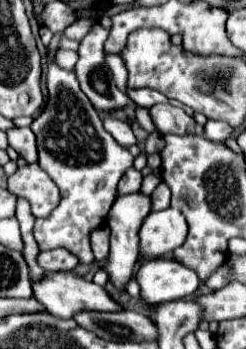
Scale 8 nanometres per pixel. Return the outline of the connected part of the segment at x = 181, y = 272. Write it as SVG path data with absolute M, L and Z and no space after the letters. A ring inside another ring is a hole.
M164 257L140 265L136 279L142 289L142 299L150 305L192 297L200 287L200 279L194 269Z

